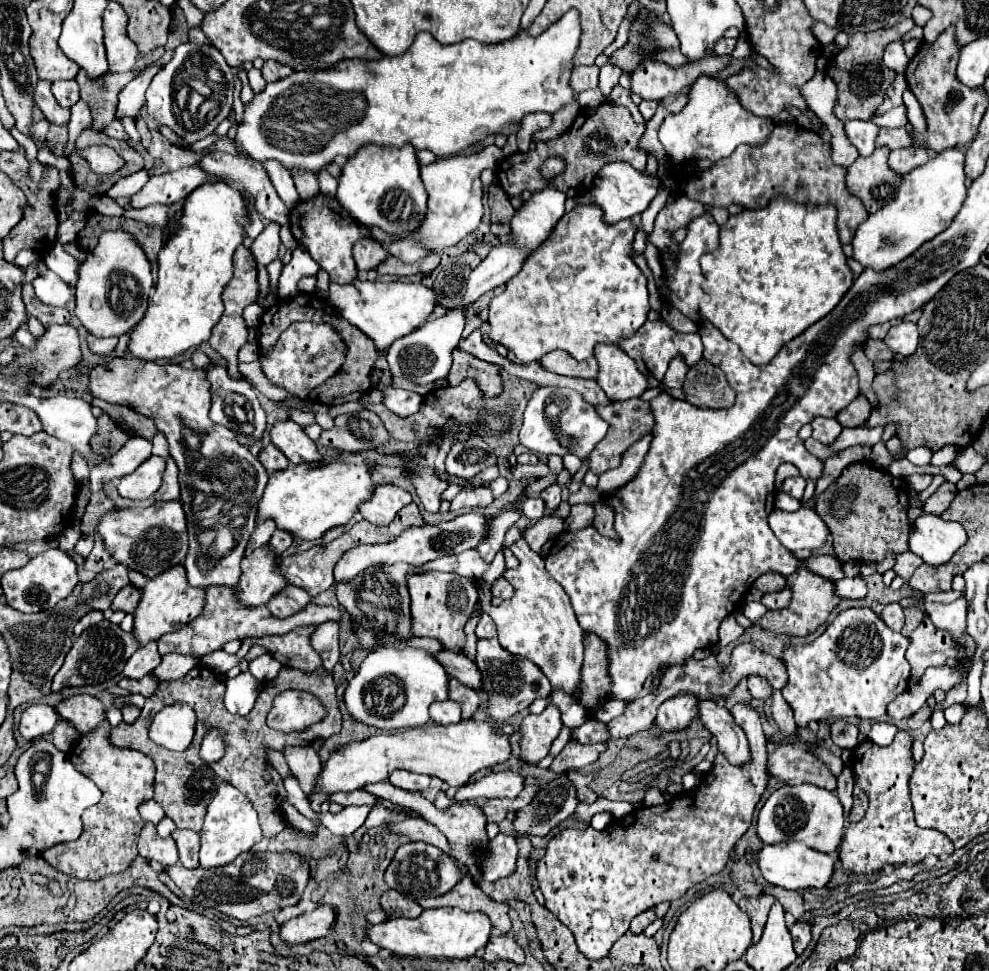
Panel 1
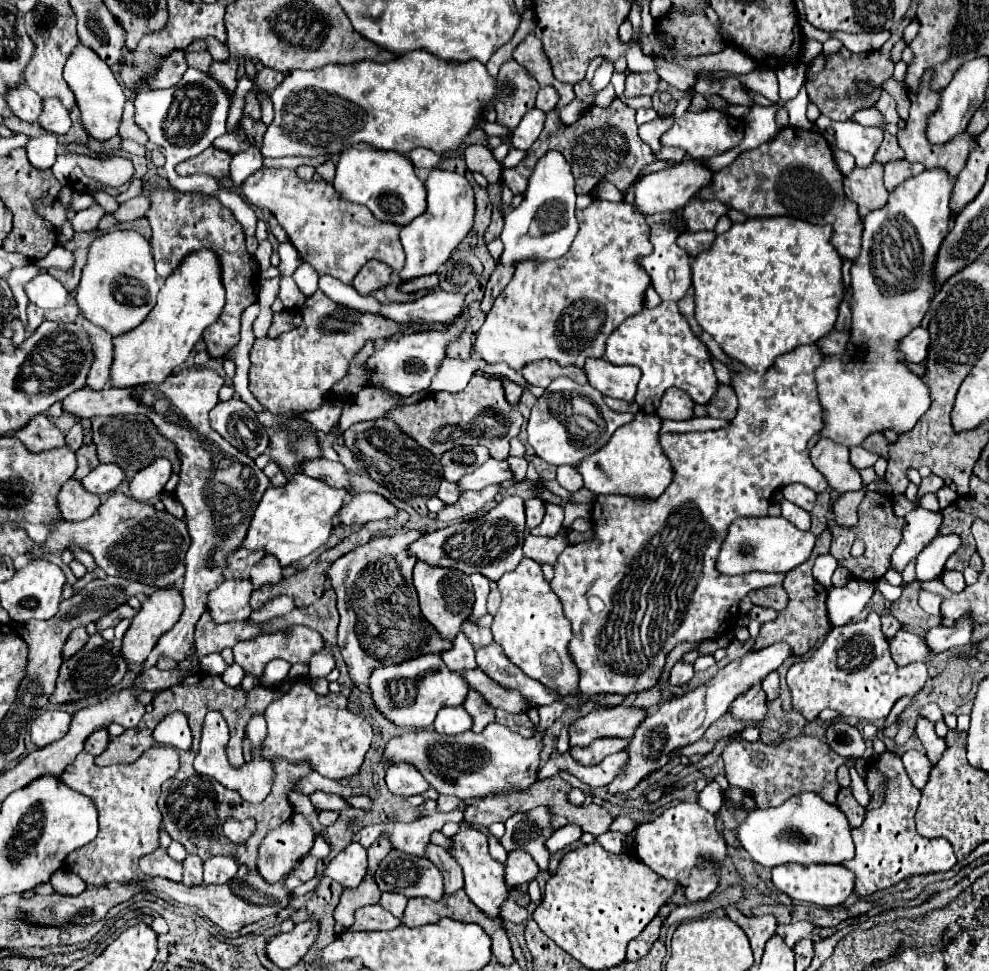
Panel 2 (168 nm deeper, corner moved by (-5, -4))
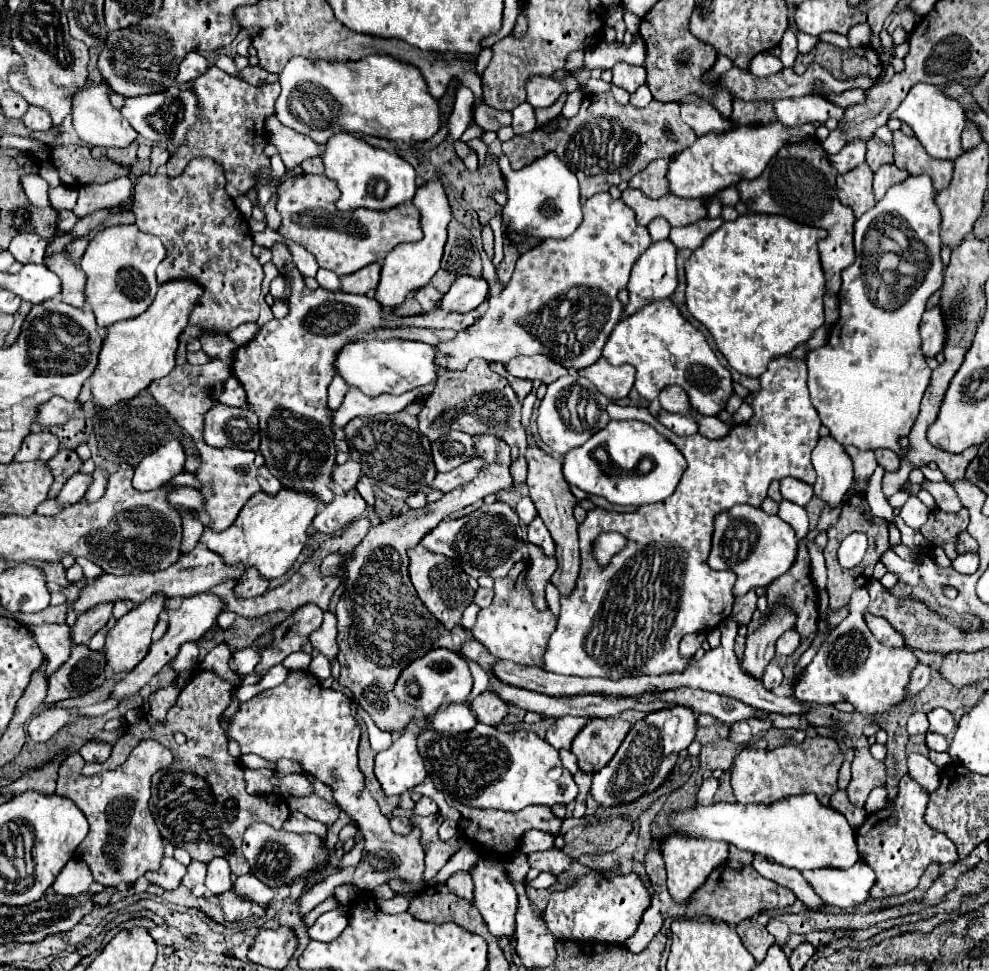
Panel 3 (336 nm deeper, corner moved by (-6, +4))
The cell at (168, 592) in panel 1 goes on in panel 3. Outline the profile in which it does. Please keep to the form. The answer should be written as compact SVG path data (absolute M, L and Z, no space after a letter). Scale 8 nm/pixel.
M151 596L149 600L137 604L129 614L125 614L117 622L117 626L113 630L107 632L107 642L105 642L103 652L107 656L107 664L113 668L115 674L133 670L145 658L145 654L149 650L149 644L151 644L151 632L157 624L159 614L165 610L165 602L167 602L165 596Z

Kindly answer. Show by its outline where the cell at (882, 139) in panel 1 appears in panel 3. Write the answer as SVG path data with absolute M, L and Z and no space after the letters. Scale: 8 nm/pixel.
M873 136L867 142L867 164L873 168L873 172L877 172L881 164L891 164L891 162L893 162L893 146Z

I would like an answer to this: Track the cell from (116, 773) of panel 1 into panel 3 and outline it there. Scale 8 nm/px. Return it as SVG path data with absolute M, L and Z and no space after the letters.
M141 740L131 752L131 756L115 770L105 770L95 776L83 776L81 768L85 766L85 760L81 758L79 752L67 756L67 760L59 768L59 780L57 780L57 794L71 798L87 816L89 820L89 834L87 838L79 844L75 856L83 862L93 872L95 882L103 886L119 886L127 884L131 886L139 876L143 876L147 870L157 870L159 862L163 858L163 838L159 834L159 828L153 820L153 814L149 810L149 798L151 798L151 778L157 770L167 768L173 764L173 752L165 748L163 744L157 744L157 740Z

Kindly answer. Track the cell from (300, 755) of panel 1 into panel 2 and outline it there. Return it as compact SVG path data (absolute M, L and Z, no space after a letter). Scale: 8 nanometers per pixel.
M292 814L280 828L268 832L258 846L256 870L266 882L278 882L308 856L314 844L314 832L302 814Z

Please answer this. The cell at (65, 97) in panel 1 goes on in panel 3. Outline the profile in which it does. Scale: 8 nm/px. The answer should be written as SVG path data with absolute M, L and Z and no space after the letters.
M29 108L27 110L27 114L23 116L23 122L31 128L31 130L35 130L35 132L39 132L39 130L49 130L51 128L51 120L49 120L49 112L45 112L43 108Z

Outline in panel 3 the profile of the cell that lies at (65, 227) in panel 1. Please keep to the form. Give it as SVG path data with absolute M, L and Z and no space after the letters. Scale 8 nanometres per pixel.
M127 176L123 178L115 178L107 184L89 184L89 186L81 186L79 188L79 200L73 208L75 216L83 218L89 216L95 210L101 208L111 208L115 204L125 202L133 192L133 184Z

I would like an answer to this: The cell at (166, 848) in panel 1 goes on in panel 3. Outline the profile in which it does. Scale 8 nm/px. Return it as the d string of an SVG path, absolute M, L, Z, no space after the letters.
M163 858L161 860L161 868L157 872L145 872L145 878L151 882L151 884L157 884L165 890L173 890L179 886L181 878L185 876L187 868L183 864L179 864L175 858Z

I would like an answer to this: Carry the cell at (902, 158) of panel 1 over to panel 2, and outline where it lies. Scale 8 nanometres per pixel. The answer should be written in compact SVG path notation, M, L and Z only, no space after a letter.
M898 160L884 166L884 188L892 192L900 182L920 174L924 170L922 164L908 164L906 160Z

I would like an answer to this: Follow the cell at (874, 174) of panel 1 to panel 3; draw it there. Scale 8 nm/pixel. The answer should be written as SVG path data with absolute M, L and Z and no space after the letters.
M863 162L851 172L837 176L837 194L843 204L851 206L855 218L865 214L869 208L875 206L873 196L873 170Z

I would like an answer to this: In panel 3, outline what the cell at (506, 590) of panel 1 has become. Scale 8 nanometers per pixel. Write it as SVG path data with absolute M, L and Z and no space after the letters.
M479 588L473 598L473 602L481 608L487 608L491 604L491 600L493 600L493 590L489 590L489 588Z

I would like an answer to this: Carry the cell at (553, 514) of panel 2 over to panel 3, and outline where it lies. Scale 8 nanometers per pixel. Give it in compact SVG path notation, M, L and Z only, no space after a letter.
M535 516L535 520L529 524L529 536L527 536L527 540L537 544L537 546L541 546L547 556L555 554L555 542L553 542L549 530L545 528L545 522L541 520L541 516Z

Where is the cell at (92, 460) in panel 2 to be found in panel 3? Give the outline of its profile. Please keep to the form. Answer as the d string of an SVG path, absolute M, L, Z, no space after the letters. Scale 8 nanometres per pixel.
M61 448L51 460L49 460L49 466L53 470L53 476L55 476L55 482L51 486L51 492L49 492L49 498L55 498L57 492L61 492L61 488L65 486L65 482L77 474L83 466L83 460L79 458L79 454L71 448Z

